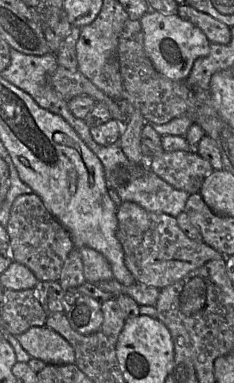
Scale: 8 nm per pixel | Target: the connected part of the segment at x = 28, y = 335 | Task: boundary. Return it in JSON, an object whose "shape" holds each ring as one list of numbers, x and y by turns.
{"shape":[[47,326,31,327,16,337,31,357,54,365,75,363,70,343]]}

